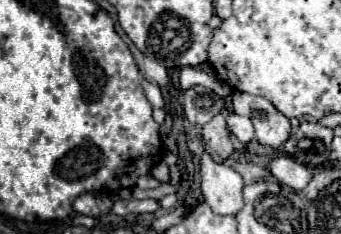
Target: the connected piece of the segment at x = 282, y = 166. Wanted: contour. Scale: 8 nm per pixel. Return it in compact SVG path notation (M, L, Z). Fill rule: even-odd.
M284 154L272 158L268 164L268 170L282 186L288 186L292 190L302 190L312 180L312 170L308 166L296 162L290 156L284 156Z

